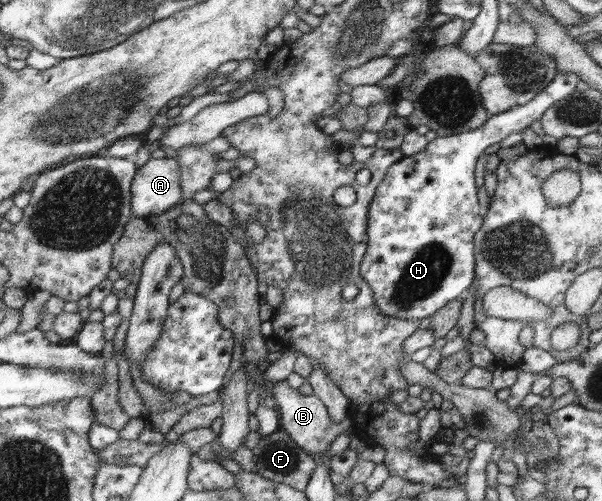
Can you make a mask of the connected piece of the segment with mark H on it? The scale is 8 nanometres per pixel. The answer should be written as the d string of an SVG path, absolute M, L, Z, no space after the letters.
M572 72L558 76L527 104L519 105L496 115L490 115L485 125L459 134L438 135L418 154L403 157L392 164L377 185L369 206L369 245L362 258L361 273L375 294L376 305L383 314L402 319L421 320L438 312L443 306L463 297L476 276L476 250L474 238L481 228L481 214L475 188L477 156L491 144L501 143L513 132L523 132L543 113L562 98L569 96L580 78Z

